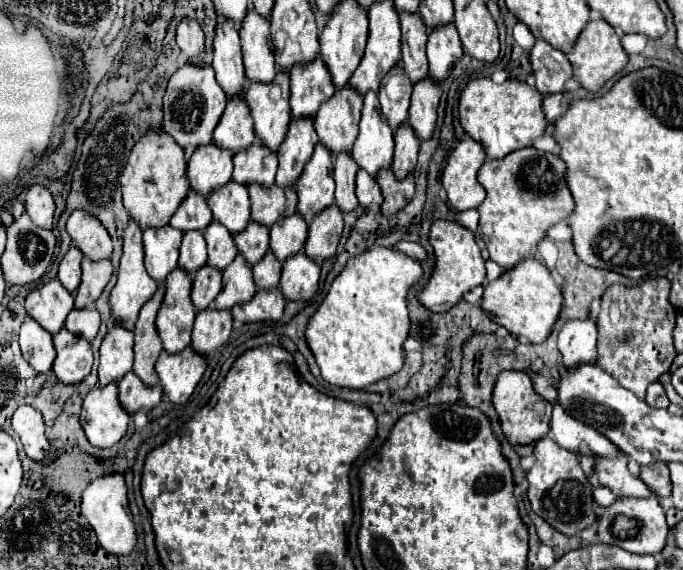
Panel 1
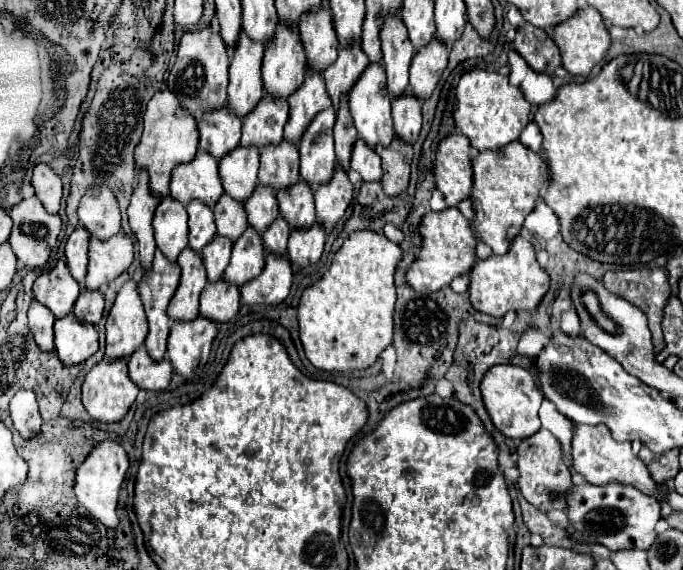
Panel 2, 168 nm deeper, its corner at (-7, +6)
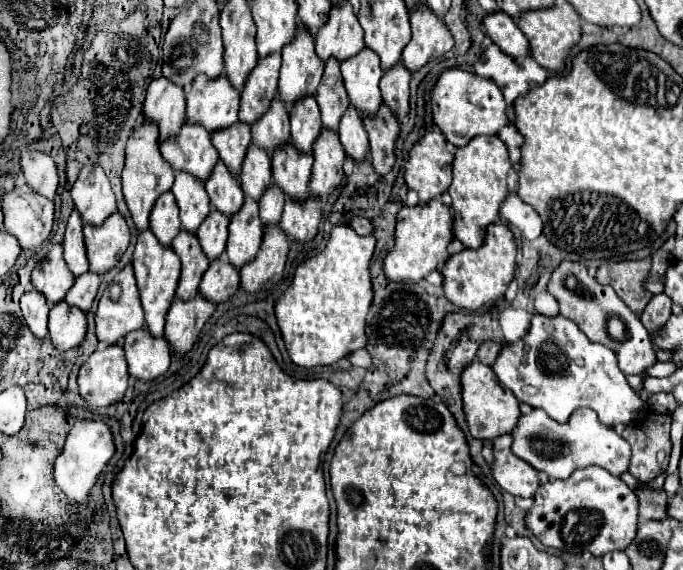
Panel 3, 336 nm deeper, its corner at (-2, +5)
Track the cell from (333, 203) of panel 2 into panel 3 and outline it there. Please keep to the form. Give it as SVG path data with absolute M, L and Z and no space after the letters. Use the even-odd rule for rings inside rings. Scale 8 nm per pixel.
M322 128L322 136L314 142L314 166L310 178L310 192L314 196L328 196L334 188L340 186L344 172L344 148L336 132Z

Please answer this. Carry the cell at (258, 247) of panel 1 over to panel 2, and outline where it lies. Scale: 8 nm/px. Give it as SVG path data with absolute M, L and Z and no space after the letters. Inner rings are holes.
M257 185L251 199L245 203L245 211L247 211L249 225L255 227L255 231L261 233L267 231L267 227L275 221L275 217L279 217L275 193L269 187Z

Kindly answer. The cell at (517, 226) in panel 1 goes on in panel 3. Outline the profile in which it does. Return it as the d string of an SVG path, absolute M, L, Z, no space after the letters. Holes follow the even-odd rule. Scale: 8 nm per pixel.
M474 136L466 148L458 148L454 152L452 162L452 184L448 194L452 196L452 232L466 246L476 250L484 240L484 228L498 218L500 204L508 196L506 176L510 172L510 158L506 144L498 140L498 136Z

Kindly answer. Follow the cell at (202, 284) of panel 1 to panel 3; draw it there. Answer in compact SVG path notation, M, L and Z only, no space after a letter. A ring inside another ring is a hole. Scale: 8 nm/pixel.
M210 212L206 220L202 222L202 228L198 228L196 236L200 240L200 246L208 260L216 260L226 250L226 238L228 238L228 222L222 212Z

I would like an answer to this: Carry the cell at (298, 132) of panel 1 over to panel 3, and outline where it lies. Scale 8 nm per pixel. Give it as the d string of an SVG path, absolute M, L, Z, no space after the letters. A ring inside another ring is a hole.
M298 24L292 44L282 48L278 96L290 106L298 98L314 96L324 72L324 62L314 52L314 38L304 24Z

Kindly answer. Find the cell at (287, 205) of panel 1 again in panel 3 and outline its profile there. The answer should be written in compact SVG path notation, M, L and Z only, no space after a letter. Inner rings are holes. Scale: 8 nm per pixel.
M276 96L274 104L270 104L270 112L252 124L252 142L272 154L278 146L290 140L290 122L288 122L288 106Z

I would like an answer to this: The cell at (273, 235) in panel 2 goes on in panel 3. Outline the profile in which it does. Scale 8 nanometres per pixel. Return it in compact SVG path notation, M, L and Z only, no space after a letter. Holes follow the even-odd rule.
M272 182L270 188L266 190L266 196L262 196L262 200L258 202L260 204L260 218L266 226L280 222L284 200L286 200L286 196L282 196L282 192L278 192L278 188L274 188L274 182Z

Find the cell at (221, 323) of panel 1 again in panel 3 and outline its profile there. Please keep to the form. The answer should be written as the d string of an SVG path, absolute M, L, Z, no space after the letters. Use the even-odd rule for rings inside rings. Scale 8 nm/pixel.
M222 256L218 260L212 260L208 270L202 276L200 282L200 294L212 300L214 304L220 304L228 300L240 286L240 272L230 268L230 262Z

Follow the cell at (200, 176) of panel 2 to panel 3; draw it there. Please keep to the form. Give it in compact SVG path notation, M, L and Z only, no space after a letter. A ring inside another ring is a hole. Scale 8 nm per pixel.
M188 120L182 124L178 134L168 136L160 144L160 152L170 162L170 166L174 170L184 170L184 172L188 172L200 180L206 180L210 176L214 164L218 162L218 152L214 152L214 146L210 144L210 134L206 132L206 128L198 128L198 124L190 124Z

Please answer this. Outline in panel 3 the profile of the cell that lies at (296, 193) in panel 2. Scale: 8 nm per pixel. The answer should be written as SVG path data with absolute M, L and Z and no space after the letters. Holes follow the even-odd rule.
M292 144L272 152L272 178L288 198L298 202L308 198L312 160L312 156L302 156L302 152L298 152Z

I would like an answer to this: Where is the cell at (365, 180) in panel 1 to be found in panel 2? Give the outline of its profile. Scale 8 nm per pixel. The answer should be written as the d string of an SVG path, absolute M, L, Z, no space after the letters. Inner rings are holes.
M357 139L355 143L351 169L357 171L365 183L381 183L381 177L383 177L381 159L371 147L367 147L367 143L363 143L363 139Z

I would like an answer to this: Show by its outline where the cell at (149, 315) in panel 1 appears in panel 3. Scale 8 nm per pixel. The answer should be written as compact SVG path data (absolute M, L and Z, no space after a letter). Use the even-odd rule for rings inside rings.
M146 230L146 232L140 232L138 236L136 250L132 256L132 266L134 266L134 274L138 280L138 290L140 290L140 298L146 314L146 328L150 330L152 336L162 336L166 312L176 296L176 284L180 278L180 260L172 248L162 248L162 244L158 244L158 238L150 230Z

